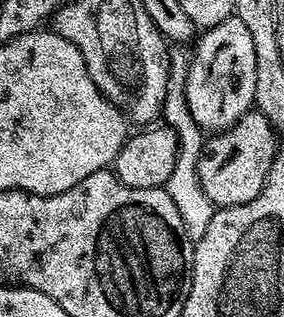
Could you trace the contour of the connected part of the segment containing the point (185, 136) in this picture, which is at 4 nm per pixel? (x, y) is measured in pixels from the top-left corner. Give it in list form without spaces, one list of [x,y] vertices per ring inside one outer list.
[[[173,50],[170,55],[170,62],[168,64],[168,88],[166,89],[164,110],[162,112],[163,122],[175,130],[178,141],[180,142],[178,157],[174,165],[174,173],[170,173],[166,190],[170,201],[174,201],[174,205],[182,217],[185,236],[189,240],[195,241],[202,237],[202,233],[206,233],[206,229],[210,226],[210,221],[212,220],[214,208],[206,197],[206,193],[202,193],[202,185],[198,181],[198,169],[196,166],[198,165],[198,157],[202,150],[202,132],[196,126],[196,122],[190,117],[188,106],[184,100],[184,73],[188,69],[189,60],[180,51],[183,50]]]

